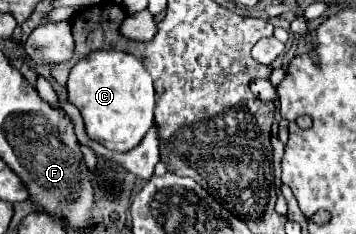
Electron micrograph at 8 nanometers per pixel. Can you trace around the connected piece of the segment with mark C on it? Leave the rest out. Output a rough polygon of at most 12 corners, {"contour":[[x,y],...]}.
{"contour":[[126,52],[68,78],[86,132],[128,152],[154,124],[154,86]]}

